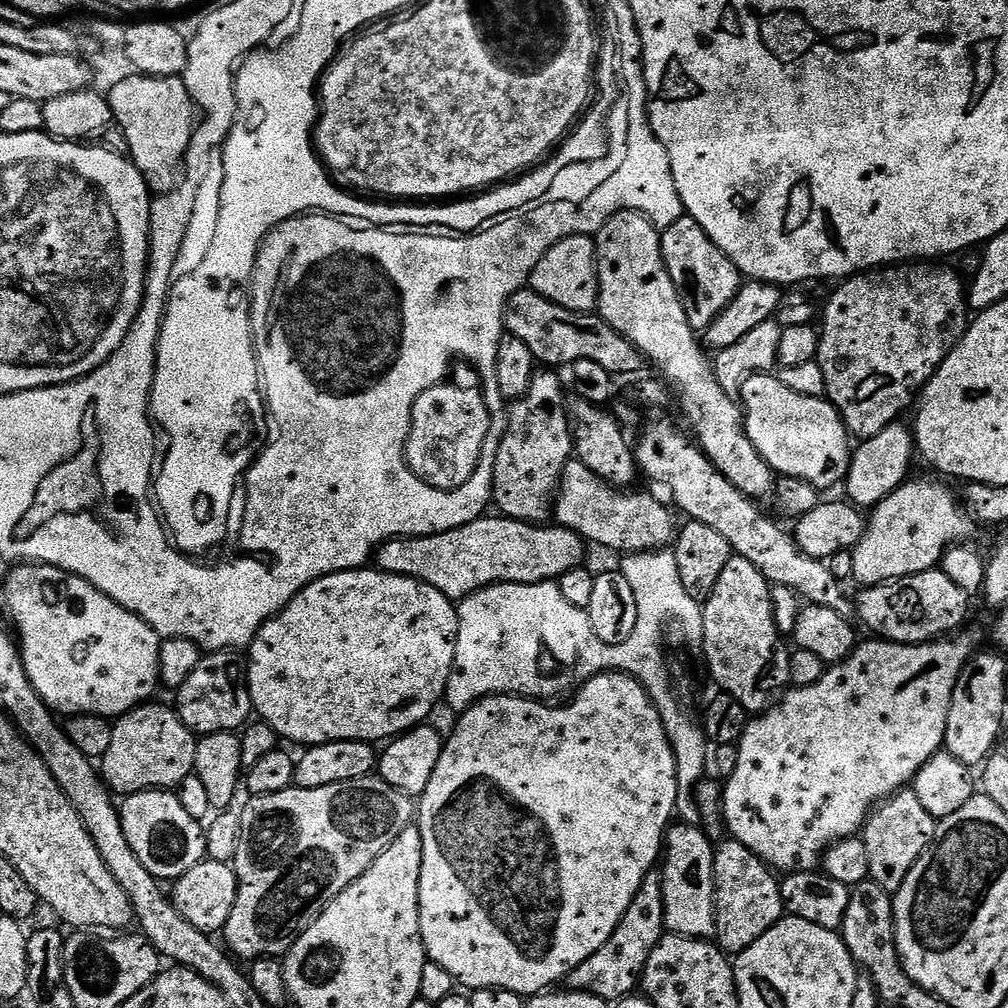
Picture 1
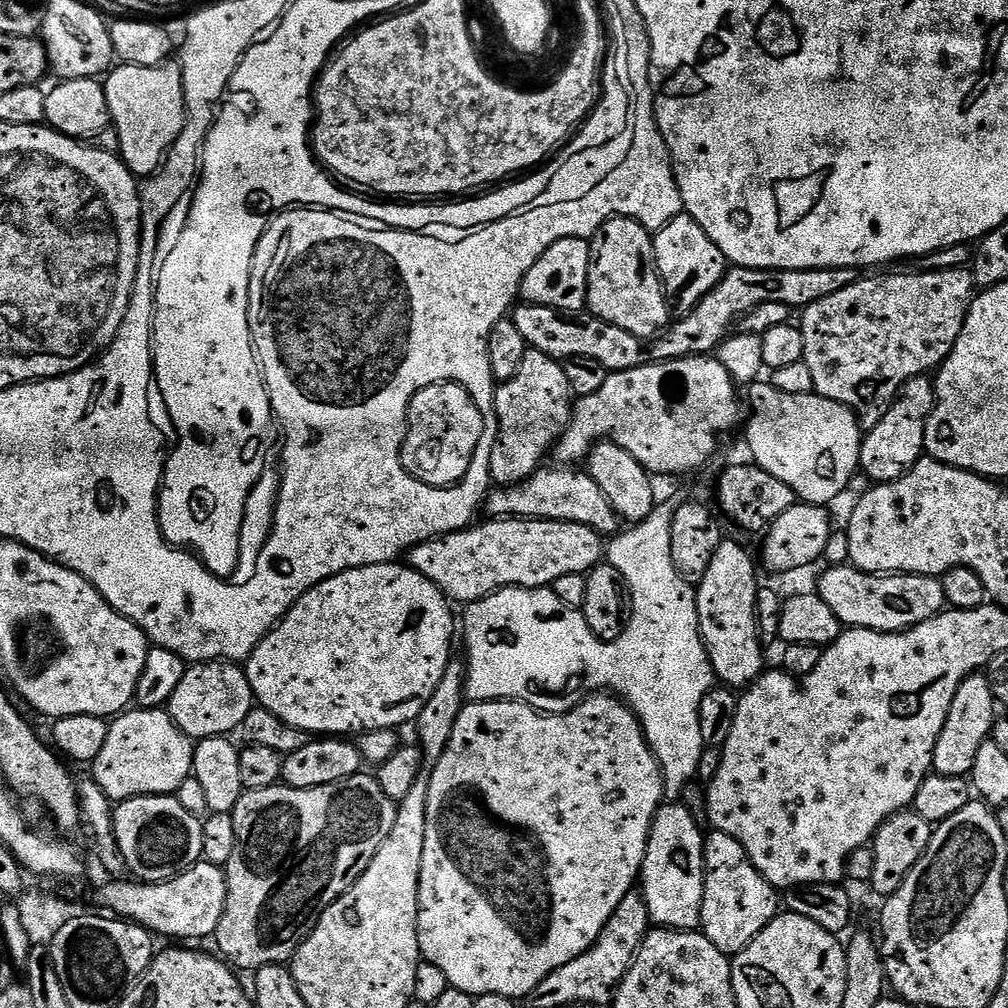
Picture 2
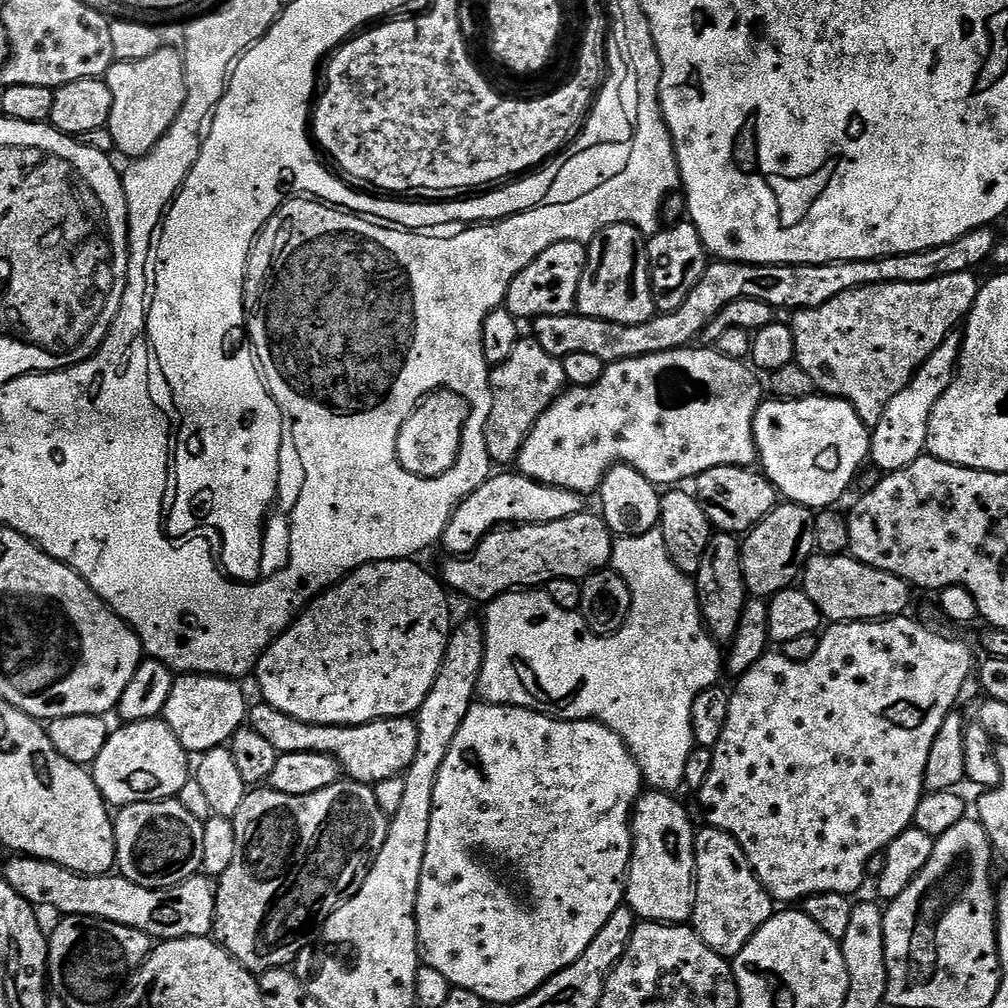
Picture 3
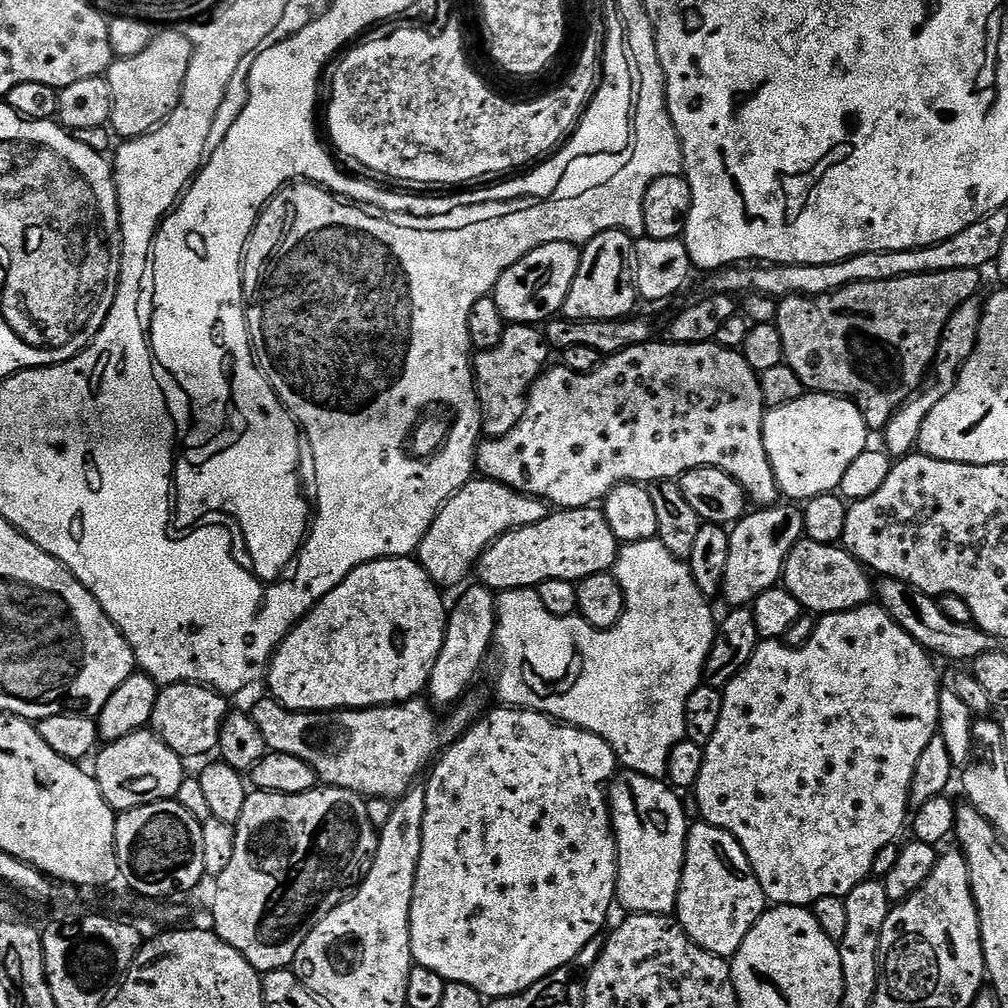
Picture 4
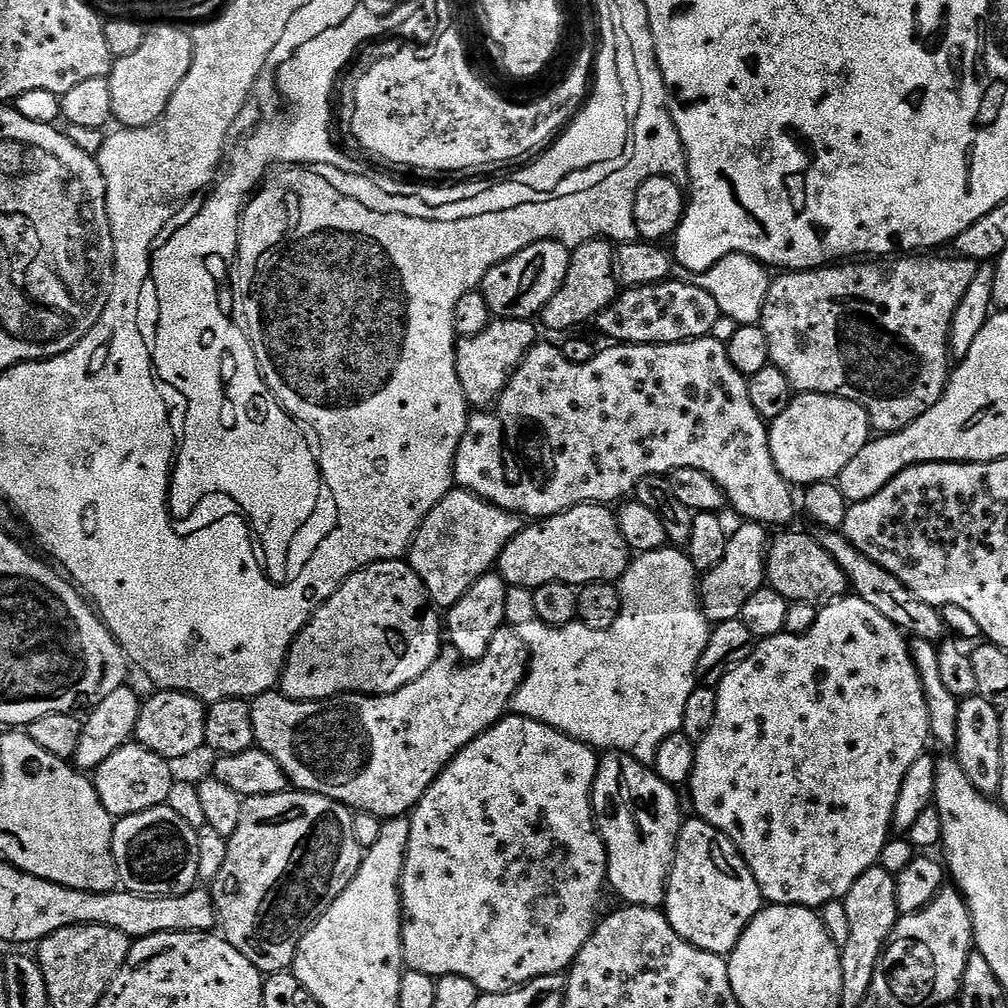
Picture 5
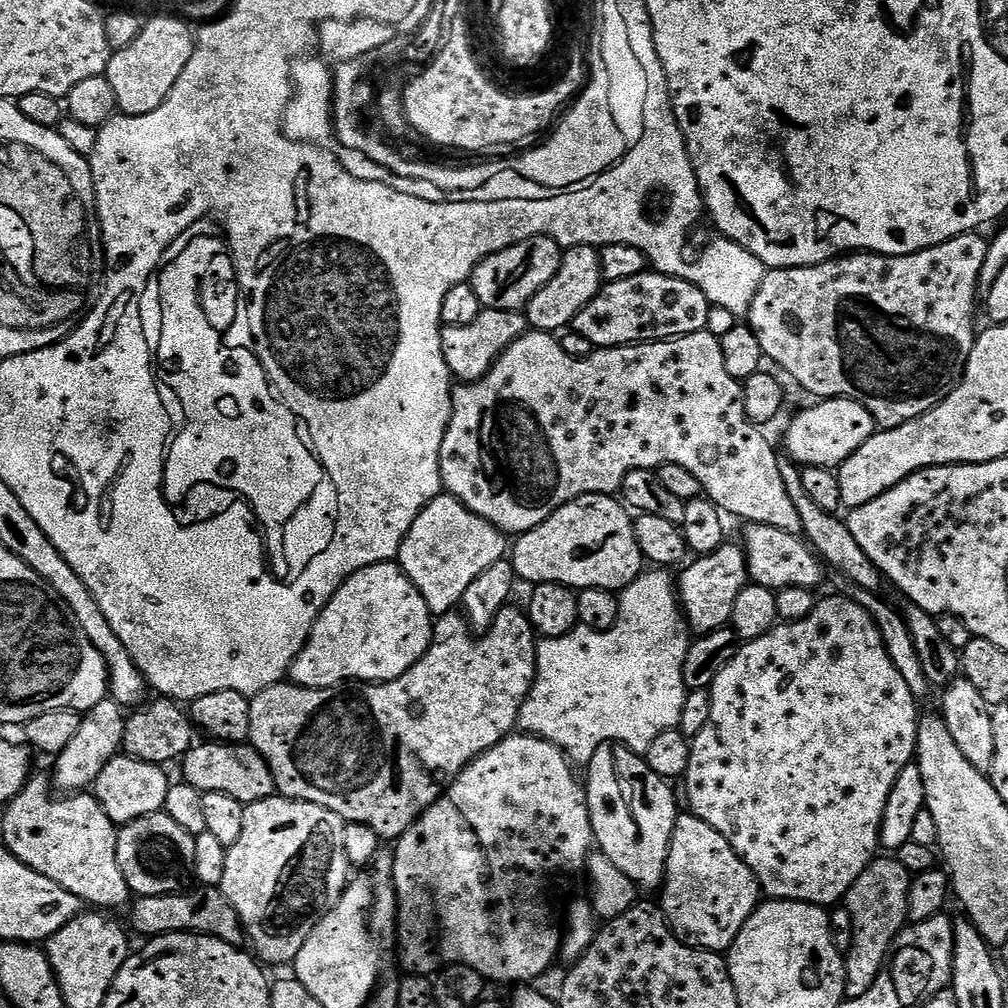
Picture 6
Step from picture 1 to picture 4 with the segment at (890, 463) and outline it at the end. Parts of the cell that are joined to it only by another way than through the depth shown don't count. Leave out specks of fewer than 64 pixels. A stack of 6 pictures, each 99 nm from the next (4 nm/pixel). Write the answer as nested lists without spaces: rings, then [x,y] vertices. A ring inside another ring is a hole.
[[[973,298],[962,302],[962,306],[958,306],[958,310],[950,314],[950,322],[946,322],[946,330],[942,330],[942,338],[938,342],[938,350],[932,361],[930,375],[921,384],[919,390],[914,392],[910,399],[895,412],[886,428],[883,429],[882,436],[886,444],[884,448],[891,457],[903,458],[917,447],[926,416],[956,385],[961,369],[973,353],[974,346],[978,346],[982,315],[982,304],[978,301],[979,299]]]

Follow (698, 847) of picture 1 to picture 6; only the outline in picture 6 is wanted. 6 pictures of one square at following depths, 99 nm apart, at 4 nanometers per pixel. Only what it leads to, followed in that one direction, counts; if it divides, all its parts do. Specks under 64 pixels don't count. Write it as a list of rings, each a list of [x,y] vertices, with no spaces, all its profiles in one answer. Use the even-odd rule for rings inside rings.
[[[615,742],[598,746],[594,758],[586,766],[586,772],[588,813],[595,847],[606,858],[610,858],[610,862],[614,862],[614,866],[618,866],[618,870],[622,870],[622,874],[626,874],[626,878],[630,878],[637,889],[659,889],[664,883],[670,838],[674,834],[674,822],[678,815],[676,796],[672,793],[673,785],[654,774],[643,755],[631,752],[625,744]]]

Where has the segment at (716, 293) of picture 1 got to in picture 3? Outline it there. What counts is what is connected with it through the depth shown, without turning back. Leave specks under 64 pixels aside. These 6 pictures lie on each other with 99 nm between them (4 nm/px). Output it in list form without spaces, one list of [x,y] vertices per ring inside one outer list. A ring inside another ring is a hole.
[[[692,223],[676,224],[673,228],[664,228],[657,236],[649,235],[646,240],[648,246],[648,269],[652,283],[652,297],[656,303],[657,313],[673,312],[690,298],[690,290],[698,286],[704,271],[710,263],[710,253],[704,247],[698,230]]]

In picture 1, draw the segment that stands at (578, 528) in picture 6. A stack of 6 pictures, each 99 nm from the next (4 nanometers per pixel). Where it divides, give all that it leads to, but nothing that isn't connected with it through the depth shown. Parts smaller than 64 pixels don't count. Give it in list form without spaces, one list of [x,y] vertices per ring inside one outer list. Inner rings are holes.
[[[488,514],[466,526],[458,526],[454,530],[446,530],[433,536],[406,536],[399,540],[388,540],[376,549],[374,564],[381,572],[389,572],[395,576],[409,576],[421,580],[423,584],[434,586],[434,590],[446,594],[446,598],[453,602],[465,600],[467,596],[473,596],[476,592],[490,588],[494,584],[556,582],[562,574],[566,574],[566,570],[574,570],[585,563],[586,542],[569,528],[544,527],[548,526],[541,526],[536,522],[510,520],[499,514]]]

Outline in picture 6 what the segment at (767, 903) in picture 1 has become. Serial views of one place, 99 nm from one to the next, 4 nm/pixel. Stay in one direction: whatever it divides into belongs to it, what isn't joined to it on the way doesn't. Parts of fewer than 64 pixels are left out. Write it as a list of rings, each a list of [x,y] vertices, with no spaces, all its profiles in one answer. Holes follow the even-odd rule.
[[[677,815],[664,871],[662,911],[668,927],[691,948],[727,953],[742,926],[756,912],[762,889],[755,874],[734,854],[730,842],[702,818]]]

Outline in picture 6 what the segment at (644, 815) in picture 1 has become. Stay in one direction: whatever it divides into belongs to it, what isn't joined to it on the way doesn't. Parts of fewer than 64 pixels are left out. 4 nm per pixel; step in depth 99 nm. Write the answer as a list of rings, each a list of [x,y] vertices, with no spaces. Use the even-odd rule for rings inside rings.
[[[513,734],[506,737],[502,742],[498,742],[490,750],[486,750],[477,760],[471,760],[463,770],[456,775],[456,779],[451,784],[447,785],[444,794],[439,796],[437,800],[426,809],[417,820],[409,826],[409,828],[400,835],[400,839],[395,841],[394,855],[392,857],[392,881],[396,887],[396,910],[398,913],[398,956],[409,973],[412,974],[435,974],[442,968],[447,968],[449,964],[465,964],[474,970],[478,970],[478,974],[484,977],[485,981],[492,982],[497,980],[500,984],[512,984],[511,986],[519,985],[521,982],[536,982],[540,975],[555,962],[556,956],[562,952],[562,928],[561,925],[556,925],[552,921],[552,908],[548,905],[548,887],[551,886],[552,880],[556,880],[559,876],[576,876],[585,871],[588,866],[588,858],[594,848],[592,839],[592,827],[590,826],[590,814],[588,813],[588,798],[586,795],[585,785],[576,777],[577,769],[574,767],[571,760],[568,759],[565,752],[558,746],[554,746],[550,742],[546,742],[540,736],[530,736],[527,734]]]

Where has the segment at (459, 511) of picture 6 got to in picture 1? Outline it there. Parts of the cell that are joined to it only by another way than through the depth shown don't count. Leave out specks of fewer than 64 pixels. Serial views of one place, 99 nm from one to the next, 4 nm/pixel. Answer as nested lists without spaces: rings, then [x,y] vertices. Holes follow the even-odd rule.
[[[573,458],[560,475],[558,491],[554,496],[555,523],[578,533],[589,545],[597,544],[600,548],[609,548],[619,554],[651,552],[671,545],[674,524],[672,528],[669,505],[655,500],[648,492],[636,491],[607,484],[601,476],[594,474],[594,470],[590,470],[590,466]]]

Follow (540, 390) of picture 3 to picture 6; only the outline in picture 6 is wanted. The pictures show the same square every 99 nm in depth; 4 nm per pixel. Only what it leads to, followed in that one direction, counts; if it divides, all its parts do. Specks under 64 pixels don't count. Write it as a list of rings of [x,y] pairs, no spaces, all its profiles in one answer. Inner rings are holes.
[[[481,308],[478,318],[474,318],[474,322],[467,326],[441,327],[442,354],[446,358],[449,373],[460,382],[482,379],[492,368],[492,363],[527,331],[528,317],[523,311],[511,312],[493,308]]]

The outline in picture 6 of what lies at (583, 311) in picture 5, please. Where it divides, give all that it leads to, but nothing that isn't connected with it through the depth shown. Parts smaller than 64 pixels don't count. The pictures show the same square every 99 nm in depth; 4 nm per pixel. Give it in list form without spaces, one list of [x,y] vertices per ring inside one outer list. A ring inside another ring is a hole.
[[[579,244],[564,248],[560,257],[558,274],[530,298],[526,309],[529,329],[549,334],[560,334],[573,322],[576,315],[600,293],[605,283],[604,271],[600,265],[600,253],[593,245]]]

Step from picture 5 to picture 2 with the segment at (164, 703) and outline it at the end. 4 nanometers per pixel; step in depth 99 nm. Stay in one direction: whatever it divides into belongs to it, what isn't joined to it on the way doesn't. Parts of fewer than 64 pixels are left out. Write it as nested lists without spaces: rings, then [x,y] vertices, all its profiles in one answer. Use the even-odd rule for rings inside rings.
[[[210,660],[206,664],[194,664],[185,667],[182,674],[182,682],[178,682],[174,694],[170,694],[166,711],[170,718],[188,735],[193,742],[199,742],[215,736],[228,736],[232,731],[243,729],[246,722],[246,714],[254,707],[252,687],[248,681],[248,673],[239,663],[226,660]]]

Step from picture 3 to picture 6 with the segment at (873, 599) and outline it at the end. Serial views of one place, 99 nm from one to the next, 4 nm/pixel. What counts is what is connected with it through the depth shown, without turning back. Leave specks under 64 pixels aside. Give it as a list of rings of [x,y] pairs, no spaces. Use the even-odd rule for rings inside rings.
[[[748,524],[745,527],[742,547],[748,560],[748,579],[758,586],[773,590],[782,588],[819,589],[820,579],[826,573],[825,565],[819,556],[800,536],[786,530],[774,530],[774,526]]]

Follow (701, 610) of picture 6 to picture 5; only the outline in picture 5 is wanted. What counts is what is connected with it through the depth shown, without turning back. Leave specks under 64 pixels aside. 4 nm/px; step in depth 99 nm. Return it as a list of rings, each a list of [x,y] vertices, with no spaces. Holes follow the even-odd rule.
[[[744,522],[741,525],[737,532],[733,531],[729,535],[726,542],[726,554],[722,554],[722,562],[718,562],[714,570],[703,573],[698,584],[700,606],[713,625],[737,619],[742,606],[746,606],[746,601],[766,584],[769,529],[763,524],[751,522]]]

